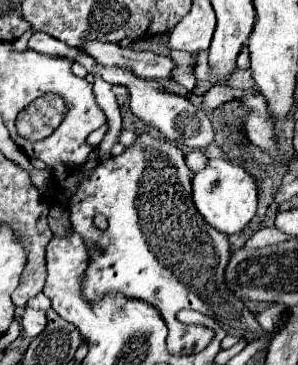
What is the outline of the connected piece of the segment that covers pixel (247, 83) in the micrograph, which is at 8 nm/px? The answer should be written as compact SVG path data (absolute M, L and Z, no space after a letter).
M236 69L232 79L230 79L230 87L238 87L238 89L250 89L254 87L254 79L250 75L250 71L242 71L242 69Z

